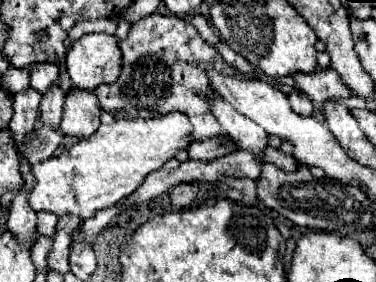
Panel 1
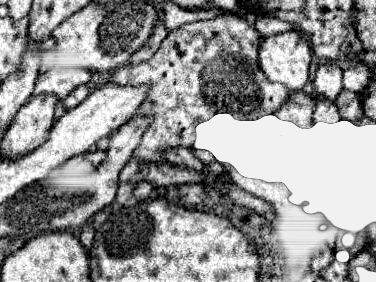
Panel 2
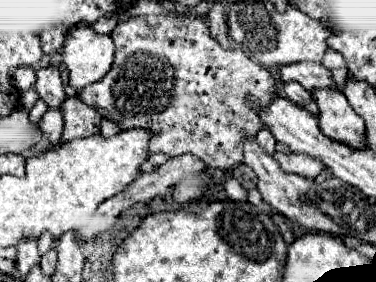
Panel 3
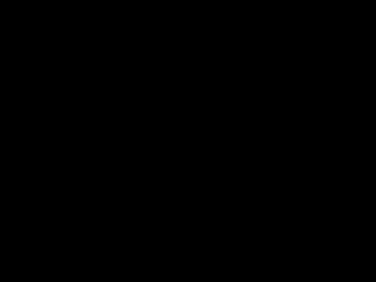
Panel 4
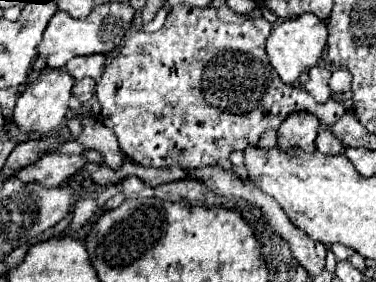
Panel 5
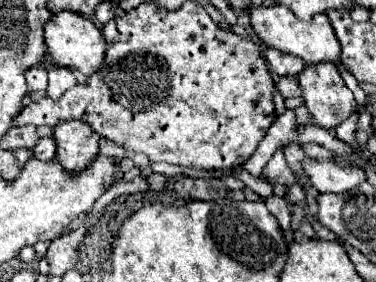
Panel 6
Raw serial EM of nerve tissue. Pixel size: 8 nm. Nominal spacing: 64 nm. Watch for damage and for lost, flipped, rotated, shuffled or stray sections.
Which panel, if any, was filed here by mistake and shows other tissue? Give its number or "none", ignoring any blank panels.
none

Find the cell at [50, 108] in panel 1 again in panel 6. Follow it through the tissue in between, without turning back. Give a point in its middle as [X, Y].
[46, 150]

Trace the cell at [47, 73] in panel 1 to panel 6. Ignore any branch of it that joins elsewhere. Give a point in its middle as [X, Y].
[60, 79]

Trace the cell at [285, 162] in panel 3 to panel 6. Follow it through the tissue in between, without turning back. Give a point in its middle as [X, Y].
[326, 176]

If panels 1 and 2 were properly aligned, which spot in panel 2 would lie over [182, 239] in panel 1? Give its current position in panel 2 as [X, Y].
[193, 239]

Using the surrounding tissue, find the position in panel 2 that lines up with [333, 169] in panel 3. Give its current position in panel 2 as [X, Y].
[42, 169]

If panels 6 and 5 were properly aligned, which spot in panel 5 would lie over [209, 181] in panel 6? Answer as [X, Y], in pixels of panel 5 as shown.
[166, 181]

